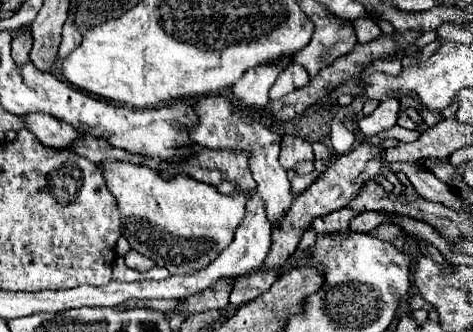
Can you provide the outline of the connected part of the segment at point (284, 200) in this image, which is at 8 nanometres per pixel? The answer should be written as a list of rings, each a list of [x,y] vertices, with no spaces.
[[[211,97],[211,99],[199,99],[195,103],[195,113],[197,113],[197,123],[191,125],[191,141],[201,143],[211,149],[243,149],[251,153],[249,165],[253,171],[253,179],[257,181],[257,193],[265,205],[267,219],[271,225],[277,225],[279,217],[287,213],[291,207],[291,185],[287,179],[287,173],[279,167],[277,157],[279,157],[279,141],[281,137],[275,135],[271,129],[261,125],[257,119],[249,119],[237,105],[233,105],[227,99],[221,97]]]

